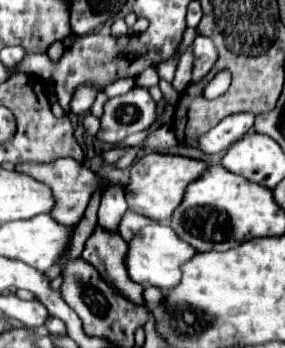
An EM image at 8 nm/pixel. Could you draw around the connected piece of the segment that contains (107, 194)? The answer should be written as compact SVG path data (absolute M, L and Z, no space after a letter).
M109 184L105 188L105 192L101 194L101 206L99 206L99 226L109 230L109 232L117 232L119 222L123 218L123 214L127 212L127 202L125 202L125 194L121 192L121 184Z

